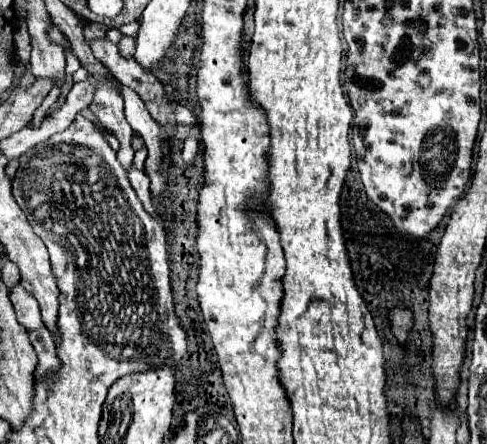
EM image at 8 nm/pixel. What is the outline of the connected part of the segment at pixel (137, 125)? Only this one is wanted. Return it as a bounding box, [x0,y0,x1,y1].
[118,84,164,190]

